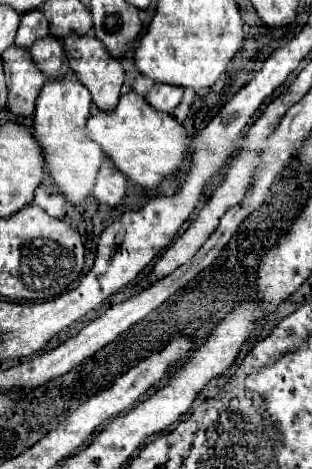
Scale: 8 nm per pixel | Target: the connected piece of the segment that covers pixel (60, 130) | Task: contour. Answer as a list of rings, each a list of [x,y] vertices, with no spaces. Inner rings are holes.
[[[70,73],[66,81],[46,81],[38,93],[34,109],[34,137],[42,145],[48,173],[52,175],[58,191],[74,205],[82,203],[92,193],[94,179],[104,157],[102,147],[96,141],[90,141],[90,135],[86,133],[90,109],[92,97],[74,73]]]

